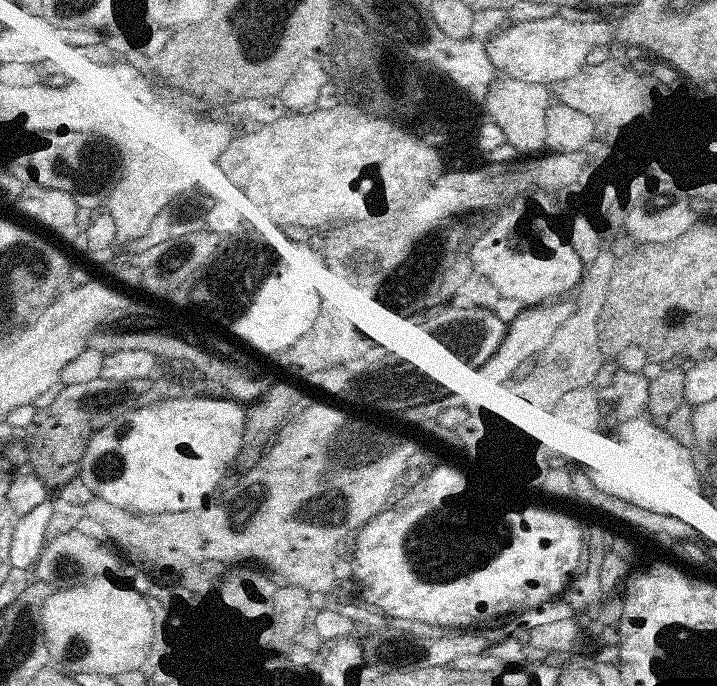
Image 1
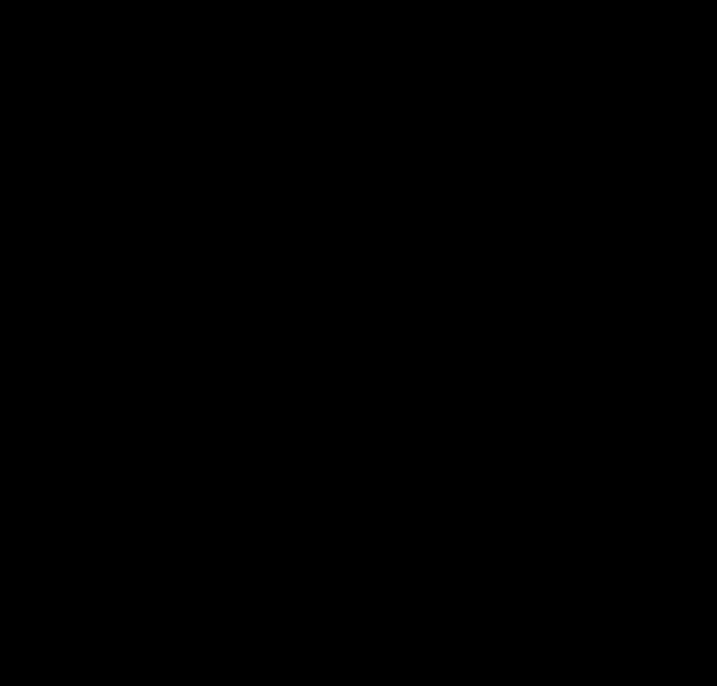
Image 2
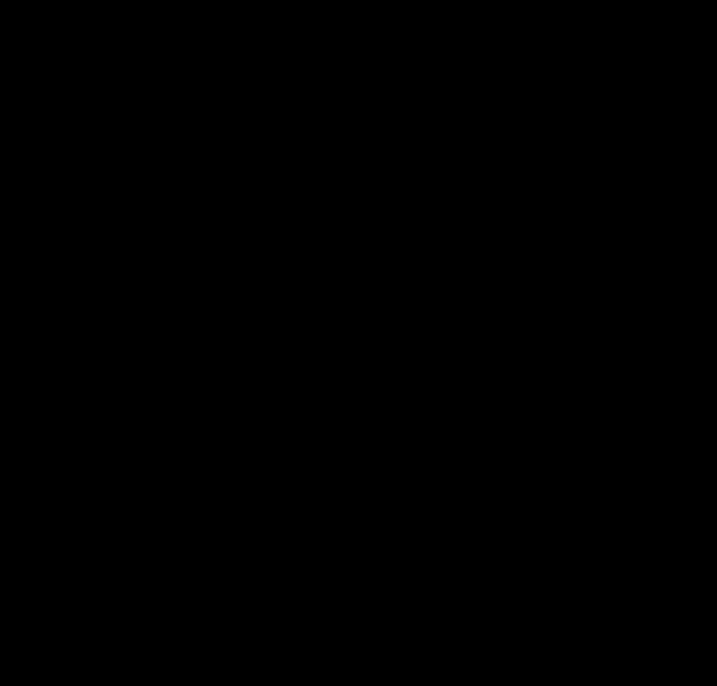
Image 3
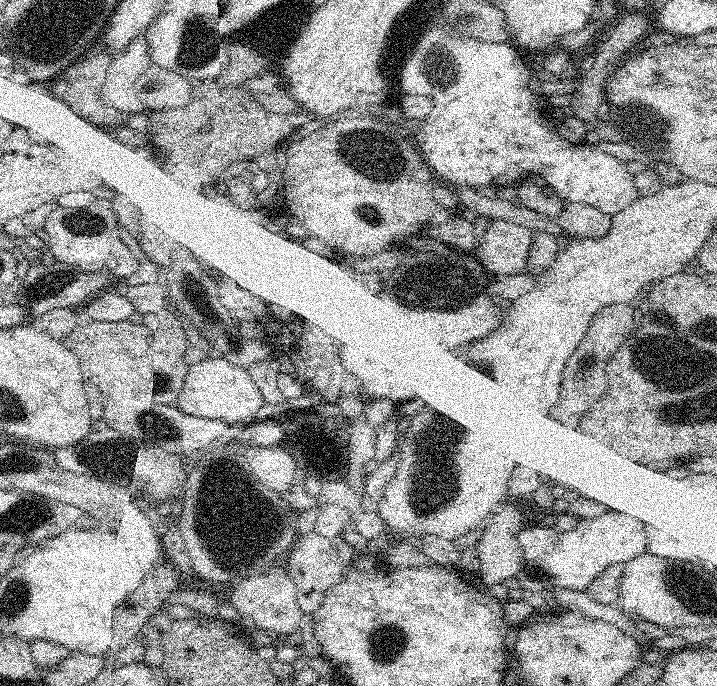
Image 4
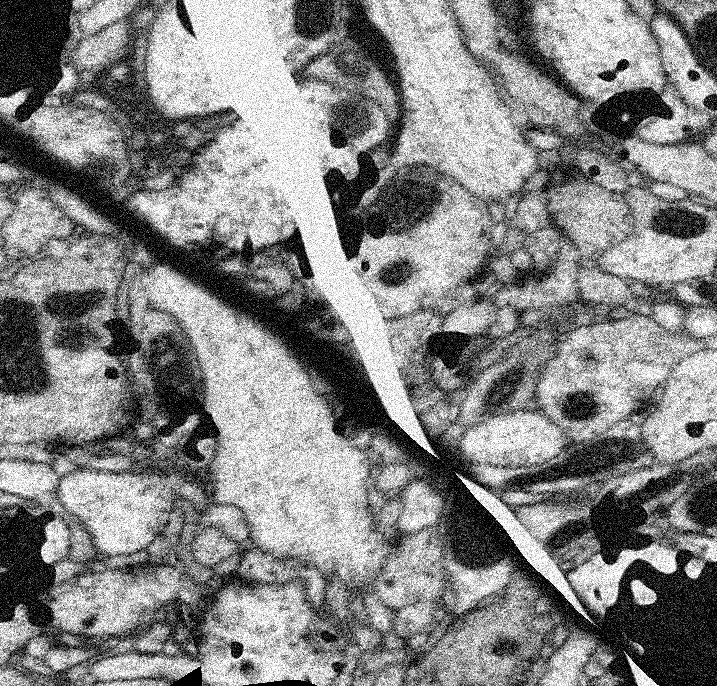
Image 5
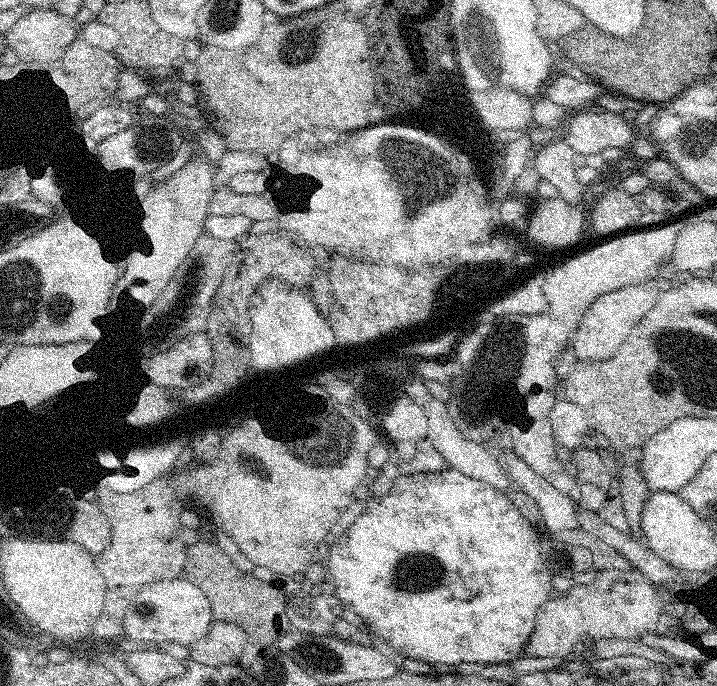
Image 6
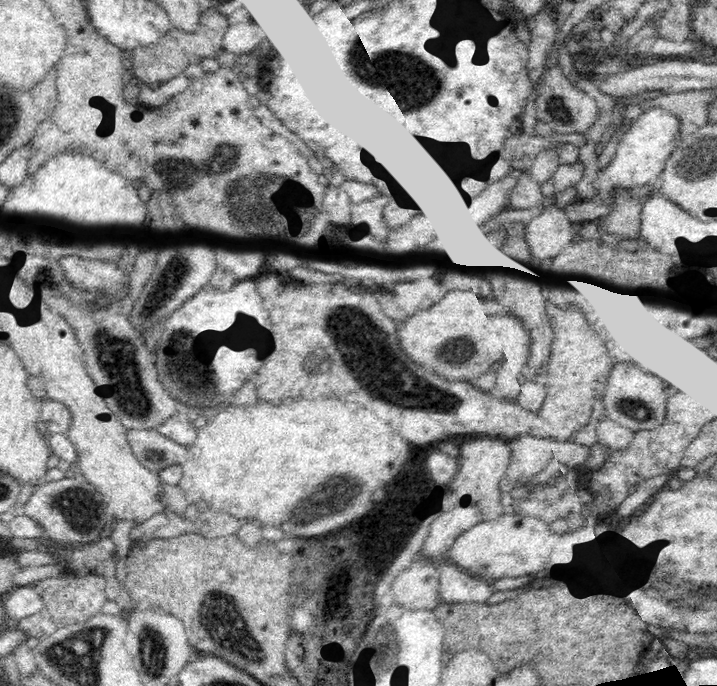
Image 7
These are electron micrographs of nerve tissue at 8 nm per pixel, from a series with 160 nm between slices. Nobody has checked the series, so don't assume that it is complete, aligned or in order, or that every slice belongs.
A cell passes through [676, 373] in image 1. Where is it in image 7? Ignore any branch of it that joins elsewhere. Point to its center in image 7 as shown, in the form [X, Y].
[624, 221]

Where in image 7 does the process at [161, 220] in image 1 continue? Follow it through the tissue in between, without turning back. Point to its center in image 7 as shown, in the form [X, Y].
[156, 452]

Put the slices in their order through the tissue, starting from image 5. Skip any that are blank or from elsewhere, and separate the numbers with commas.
5, 4, 6, 7, 1

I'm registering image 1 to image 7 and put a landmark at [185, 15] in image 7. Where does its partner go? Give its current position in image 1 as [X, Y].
[287, 651]

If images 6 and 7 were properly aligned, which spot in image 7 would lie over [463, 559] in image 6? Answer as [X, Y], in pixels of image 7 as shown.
[446, 88]

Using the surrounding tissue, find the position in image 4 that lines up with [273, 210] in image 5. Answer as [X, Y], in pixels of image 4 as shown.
[473, 161]

